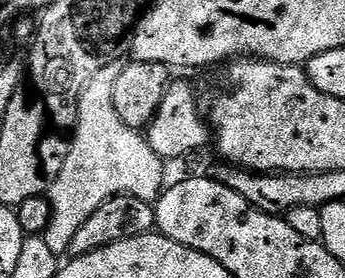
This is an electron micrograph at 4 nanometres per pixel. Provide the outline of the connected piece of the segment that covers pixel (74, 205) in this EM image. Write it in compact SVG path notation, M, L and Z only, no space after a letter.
M114 61L109 63L109 67L101 67L79 96L79 118L70 138L71 150L65 167L55 181L50 182L51 218L41 234L55 254L67 253L69 243L73 243L73 235L77 235L85 219L89 219L101 203L124 195L154 203L165 188L163 158L149 147L140 130L121 123L121 115L117 115L117 107L113 107L113 87L123 66L123 61Z

